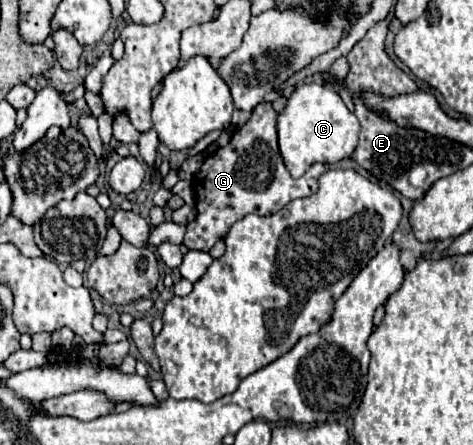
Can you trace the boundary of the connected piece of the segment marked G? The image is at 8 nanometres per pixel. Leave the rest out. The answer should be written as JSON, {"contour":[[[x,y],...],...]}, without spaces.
{"contour":[[[257,104],[251,120],[241,126],[225,148],[211,152],[197,178],[193,180],[197,196],[197,218],[187,224],[185,246],[189,250],[211,250],[217,240],[225,238],[229,228],[247,214],[271,216],[295,198],[311,196],[317,190],[317,178],[327,170],[325,164],[313,164],[301,178],[293,178],[277,148],[275,130],[277,112],[271,104]]]}

